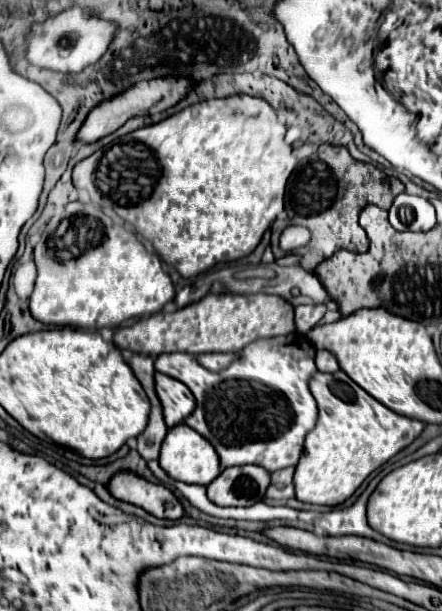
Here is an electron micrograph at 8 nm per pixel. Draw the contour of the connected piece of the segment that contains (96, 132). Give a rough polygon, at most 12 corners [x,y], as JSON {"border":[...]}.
{"border":[[145,81],[97,105],[77,131],[95,143],[185,97],[189,81]]}

